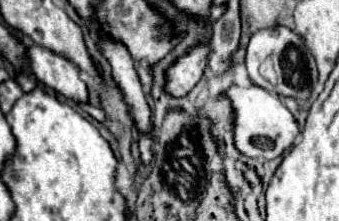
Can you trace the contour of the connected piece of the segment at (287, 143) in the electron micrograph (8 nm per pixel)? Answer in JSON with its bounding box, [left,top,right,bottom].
[229,85,299,159]

